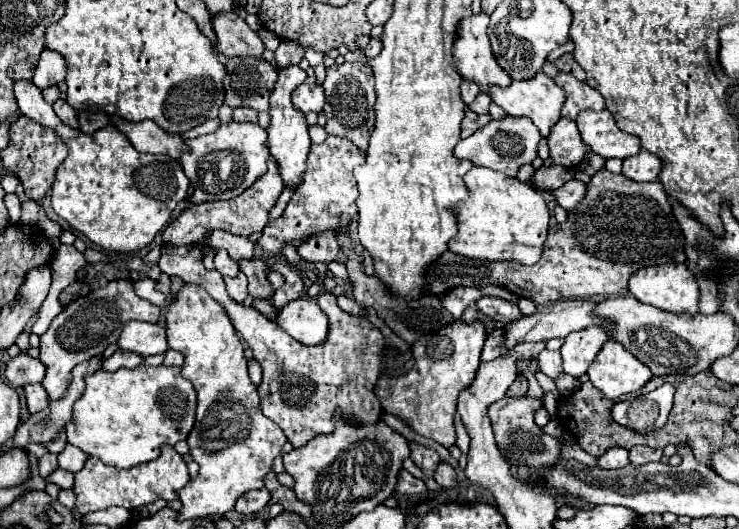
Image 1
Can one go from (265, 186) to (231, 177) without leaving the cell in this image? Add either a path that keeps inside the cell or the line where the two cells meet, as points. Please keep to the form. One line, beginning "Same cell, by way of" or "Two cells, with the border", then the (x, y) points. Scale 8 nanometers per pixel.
Two cells, with the border (215, 200), (235, 199), (242, 193), (245, 193), (246, 189), (249, 189), (260, 177), (263, 177), (263, 174), (267, 173), (267, 162), (271, 159)

